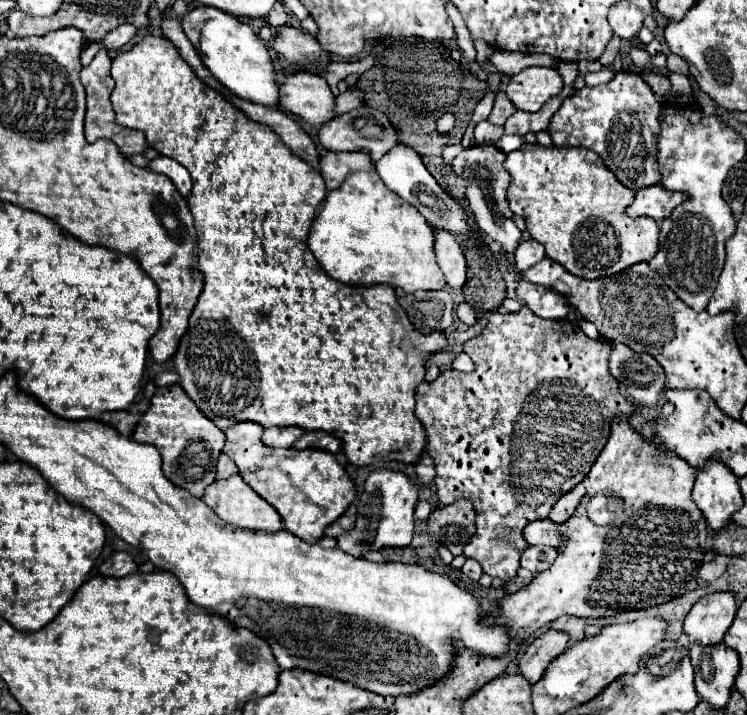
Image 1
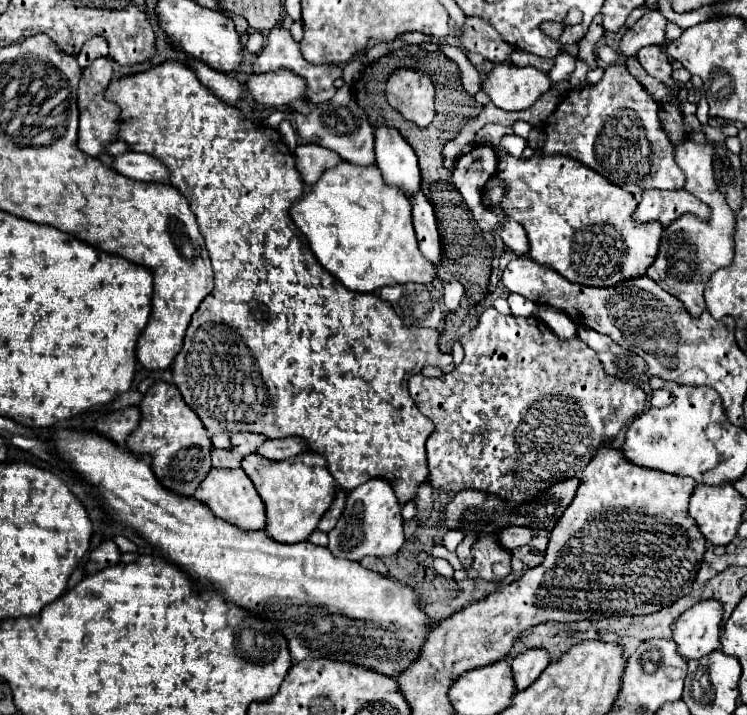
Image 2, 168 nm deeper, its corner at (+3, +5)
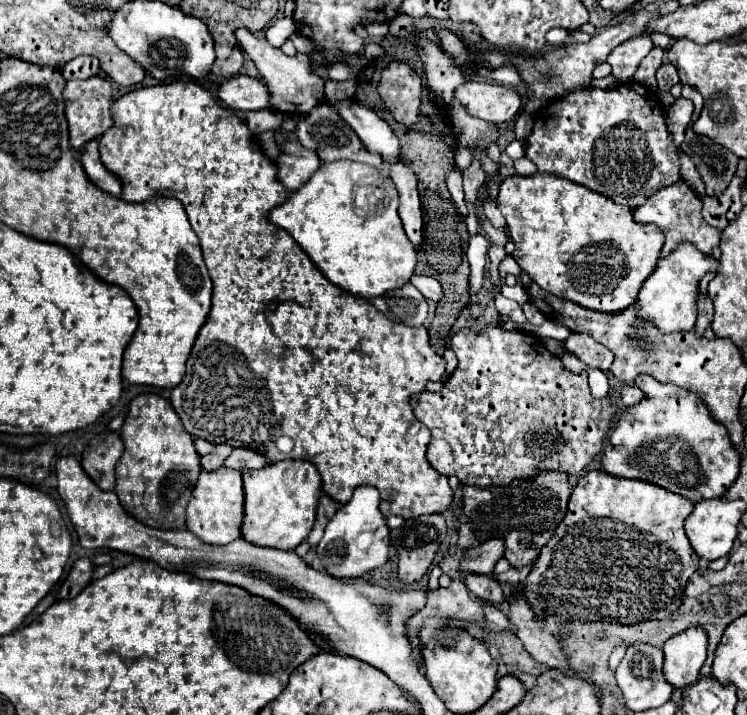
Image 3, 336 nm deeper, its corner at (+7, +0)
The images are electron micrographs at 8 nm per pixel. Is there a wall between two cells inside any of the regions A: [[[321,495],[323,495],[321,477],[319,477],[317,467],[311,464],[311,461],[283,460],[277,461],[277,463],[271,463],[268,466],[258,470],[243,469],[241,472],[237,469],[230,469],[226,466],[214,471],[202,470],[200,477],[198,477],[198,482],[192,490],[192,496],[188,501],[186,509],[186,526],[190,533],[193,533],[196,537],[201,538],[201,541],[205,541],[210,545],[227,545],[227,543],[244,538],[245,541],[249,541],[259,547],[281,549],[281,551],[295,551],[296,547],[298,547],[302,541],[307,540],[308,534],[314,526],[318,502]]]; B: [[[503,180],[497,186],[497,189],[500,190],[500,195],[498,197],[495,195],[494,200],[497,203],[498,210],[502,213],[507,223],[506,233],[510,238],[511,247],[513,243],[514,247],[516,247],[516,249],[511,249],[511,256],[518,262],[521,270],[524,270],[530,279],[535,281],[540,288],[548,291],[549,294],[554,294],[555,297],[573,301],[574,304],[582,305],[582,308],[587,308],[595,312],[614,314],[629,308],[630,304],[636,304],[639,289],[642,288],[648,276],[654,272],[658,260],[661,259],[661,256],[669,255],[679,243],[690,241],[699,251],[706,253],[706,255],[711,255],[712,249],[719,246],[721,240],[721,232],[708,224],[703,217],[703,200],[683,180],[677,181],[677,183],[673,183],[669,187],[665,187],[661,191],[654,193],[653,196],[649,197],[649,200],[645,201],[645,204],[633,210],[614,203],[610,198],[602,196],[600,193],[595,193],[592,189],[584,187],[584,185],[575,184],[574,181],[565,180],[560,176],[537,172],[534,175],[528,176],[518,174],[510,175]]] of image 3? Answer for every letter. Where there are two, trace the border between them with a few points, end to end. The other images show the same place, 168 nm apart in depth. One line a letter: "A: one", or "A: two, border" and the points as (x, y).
A: two, border (241, 472), (244, 496), (243, 520), (241, 523), (242, 538)
B: two, border (633, 210), (632, 218), (635, 222), (654, 224), (663, 234), (661, 255)

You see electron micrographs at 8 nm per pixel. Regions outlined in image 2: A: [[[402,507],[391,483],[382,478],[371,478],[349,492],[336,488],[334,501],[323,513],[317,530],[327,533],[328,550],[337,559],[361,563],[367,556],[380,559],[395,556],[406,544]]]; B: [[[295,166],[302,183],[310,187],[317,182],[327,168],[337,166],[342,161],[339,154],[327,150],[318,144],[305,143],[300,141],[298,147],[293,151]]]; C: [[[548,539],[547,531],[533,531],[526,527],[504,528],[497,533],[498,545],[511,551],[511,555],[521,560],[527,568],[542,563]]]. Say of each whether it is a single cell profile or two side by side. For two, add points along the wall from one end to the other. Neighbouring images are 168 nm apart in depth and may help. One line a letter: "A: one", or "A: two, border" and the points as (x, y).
A: two, border (348, 492), (341, 514), (328, 533)
B: one
C: two, border (533, 531), (529, 540), (511, 551)

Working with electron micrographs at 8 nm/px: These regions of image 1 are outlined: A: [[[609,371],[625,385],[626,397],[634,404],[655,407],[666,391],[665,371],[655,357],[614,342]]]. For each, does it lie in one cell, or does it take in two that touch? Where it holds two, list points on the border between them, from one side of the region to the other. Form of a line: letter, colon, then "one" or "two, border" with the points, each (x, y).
A: one

